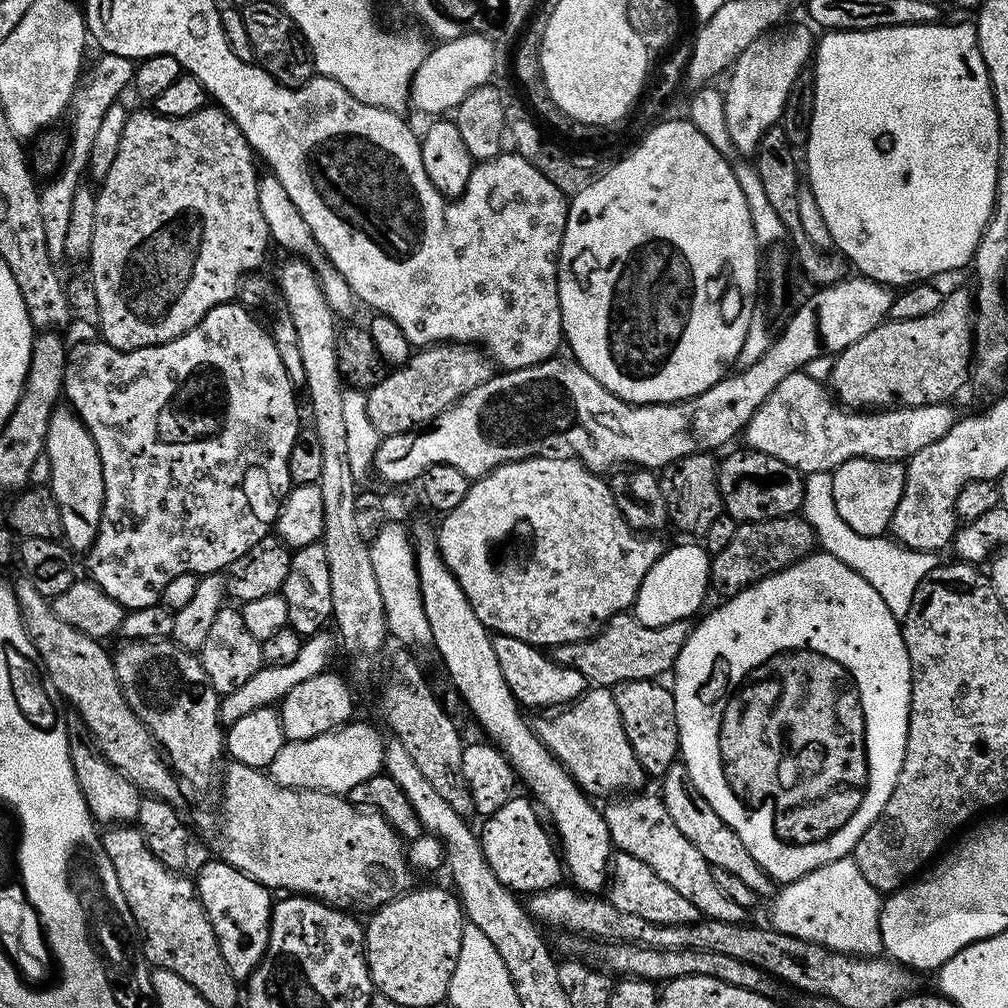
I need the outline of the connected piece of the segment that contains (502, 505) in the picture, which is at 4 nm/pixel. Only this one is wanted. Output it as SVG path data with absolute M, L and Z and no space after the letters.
M535 456L498 466L494 471L473 479L466 490L466 498L462 498L458 506L443 513L441 520L444 521L441 522L440 528L438 524L435 529L436 545L440 547L440 558L458 582L458 586L462 586L462 594L466 594L474 614L478 614L478 622L485 624L488 631L493 634L518 638L522 642L535 644L544 650L551 649L557 644L589 640L594 634L600 632L600 627L611 616L629 611L636 603L636 595L642 586L642 578L646 578L650 566L654 566L657 558L666 551L666 544L656 540L660 538L652 534L641 534L624 521L612 497L609 481L603 475L592 472L586 465L570 456L566 458Z

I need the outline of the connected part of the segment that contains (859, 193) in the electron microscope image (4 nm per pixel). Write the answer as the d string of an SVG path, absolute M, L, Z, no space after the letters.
M911 24L893 28L871 28L865 32L833 32L819 37L814 48L814 89L813 116L809 126L806 145L806 184L812 189L826 218L835 251L852 264L861 276L868 276L880 284L889 286L911 286L931 281L932 276L952 272L976 255L976 247L992 217L992 207L996 197L996 179L1000 161L1000 123L996 113L996 103L992 93L992 83L982 62L982 50L978 46L975 27L968 24Z

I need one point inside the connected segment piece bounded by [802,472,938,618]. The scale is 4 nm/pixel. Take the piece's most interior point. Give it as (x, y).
(878, 560)

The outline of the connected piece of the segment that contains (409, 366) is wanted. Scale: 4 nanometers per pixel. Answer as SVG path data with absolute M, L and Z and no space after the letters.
M450 343L421 347L413 351L403 366L393 367L382 378L382 382L378 382L378 386L367 389L370 422L374 422L374 430L378 430L381 437L411 432L429 424L438 414L442 414L457 400L461 400L467 392L474 390L474 386L486 382L493 372L489 357L479 347Z

